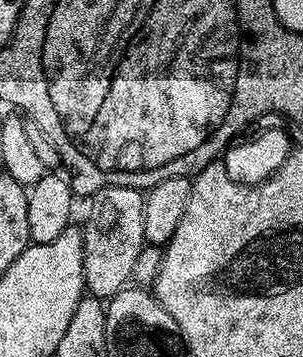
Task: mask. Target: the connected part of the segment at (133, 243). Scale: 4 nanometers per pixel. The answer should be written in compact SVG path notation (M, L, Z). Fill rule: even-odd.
M115 186L105 188L92 197L93 209L83 223L83 274L88 295L108 298L131 281L131 270L139 252L146 245L143 234L143 202L140 188Z

